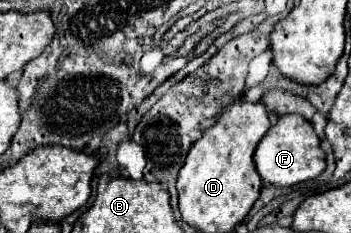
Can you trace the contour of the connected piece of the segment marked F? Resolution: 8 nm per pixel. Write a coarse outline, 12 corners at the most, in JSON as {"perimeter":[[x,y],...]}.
{"perimeter":[[279,117],[253,159],[261,179],[291,187],[325,171],[313,125]]}

